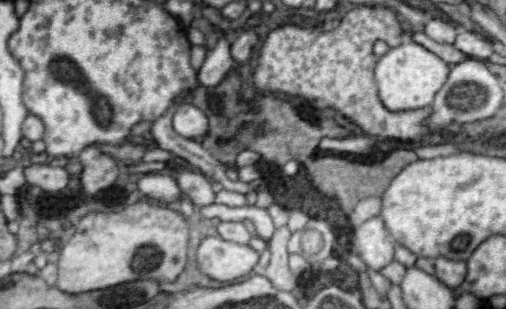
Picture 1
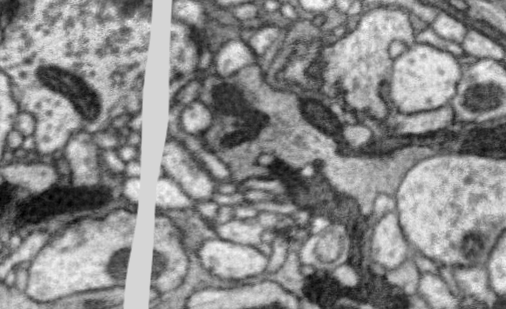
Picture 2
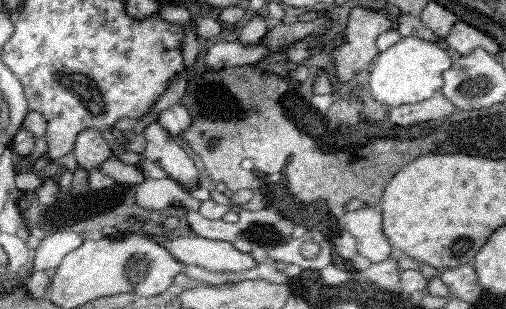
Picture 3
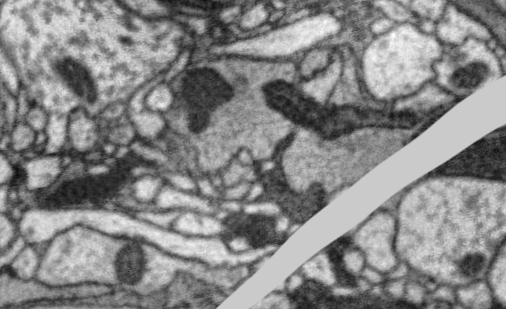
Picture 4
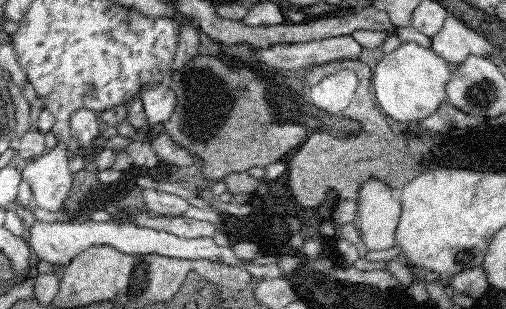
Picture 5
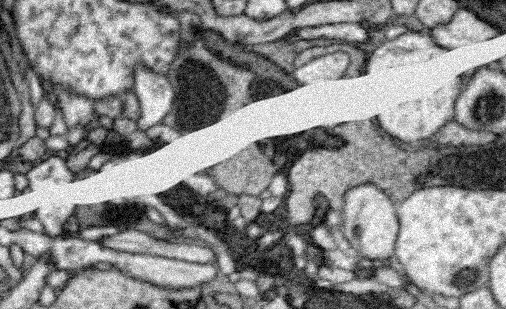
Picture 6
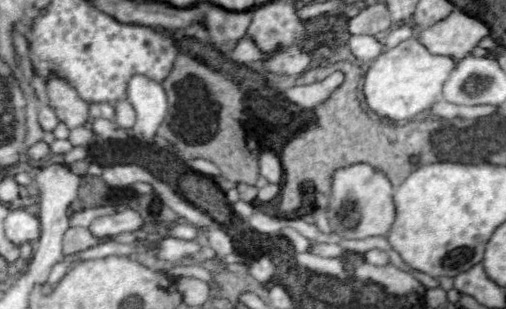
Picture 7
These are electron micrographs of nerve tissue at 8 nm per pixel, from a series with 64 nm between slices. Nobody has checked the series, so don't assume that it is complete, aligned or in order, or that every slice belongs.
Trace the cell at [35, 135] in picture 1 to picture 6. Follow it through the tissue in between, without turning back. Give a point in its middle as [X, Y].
[45, 114]

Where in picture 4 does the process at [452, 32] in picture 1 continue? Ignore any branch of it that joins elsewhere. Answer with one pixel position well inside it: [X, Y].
[428, 3]

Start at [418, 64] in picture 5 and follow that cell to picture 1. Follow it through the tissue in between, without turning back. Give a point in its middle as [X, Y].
[409, 77]

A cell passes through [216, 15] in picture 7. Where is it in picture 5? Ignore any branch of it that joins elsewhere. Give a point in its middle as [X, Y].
[229, 10]

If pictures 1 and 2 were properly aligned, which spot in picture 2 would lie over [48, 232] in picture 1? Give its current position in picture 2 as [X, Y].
[24, 234]

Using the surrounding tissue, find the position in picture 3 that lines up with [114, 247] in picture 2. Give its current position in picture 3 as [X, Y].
[127, 247]

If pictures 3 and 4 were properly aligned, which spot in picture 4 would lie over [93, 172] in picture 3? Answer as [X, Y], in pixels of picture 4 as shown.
[86, 161]

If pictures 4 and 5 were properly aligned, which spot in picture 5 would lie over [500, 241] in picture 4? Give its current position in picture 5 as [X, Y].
[498, 230]

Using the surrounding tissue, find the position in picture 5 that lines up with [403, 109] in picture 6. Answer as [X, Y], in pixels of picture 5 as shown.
[400, 93]

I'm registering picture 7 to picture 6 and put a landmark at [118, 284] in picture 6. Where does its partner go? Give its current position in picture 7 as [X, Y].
[115, 267]

